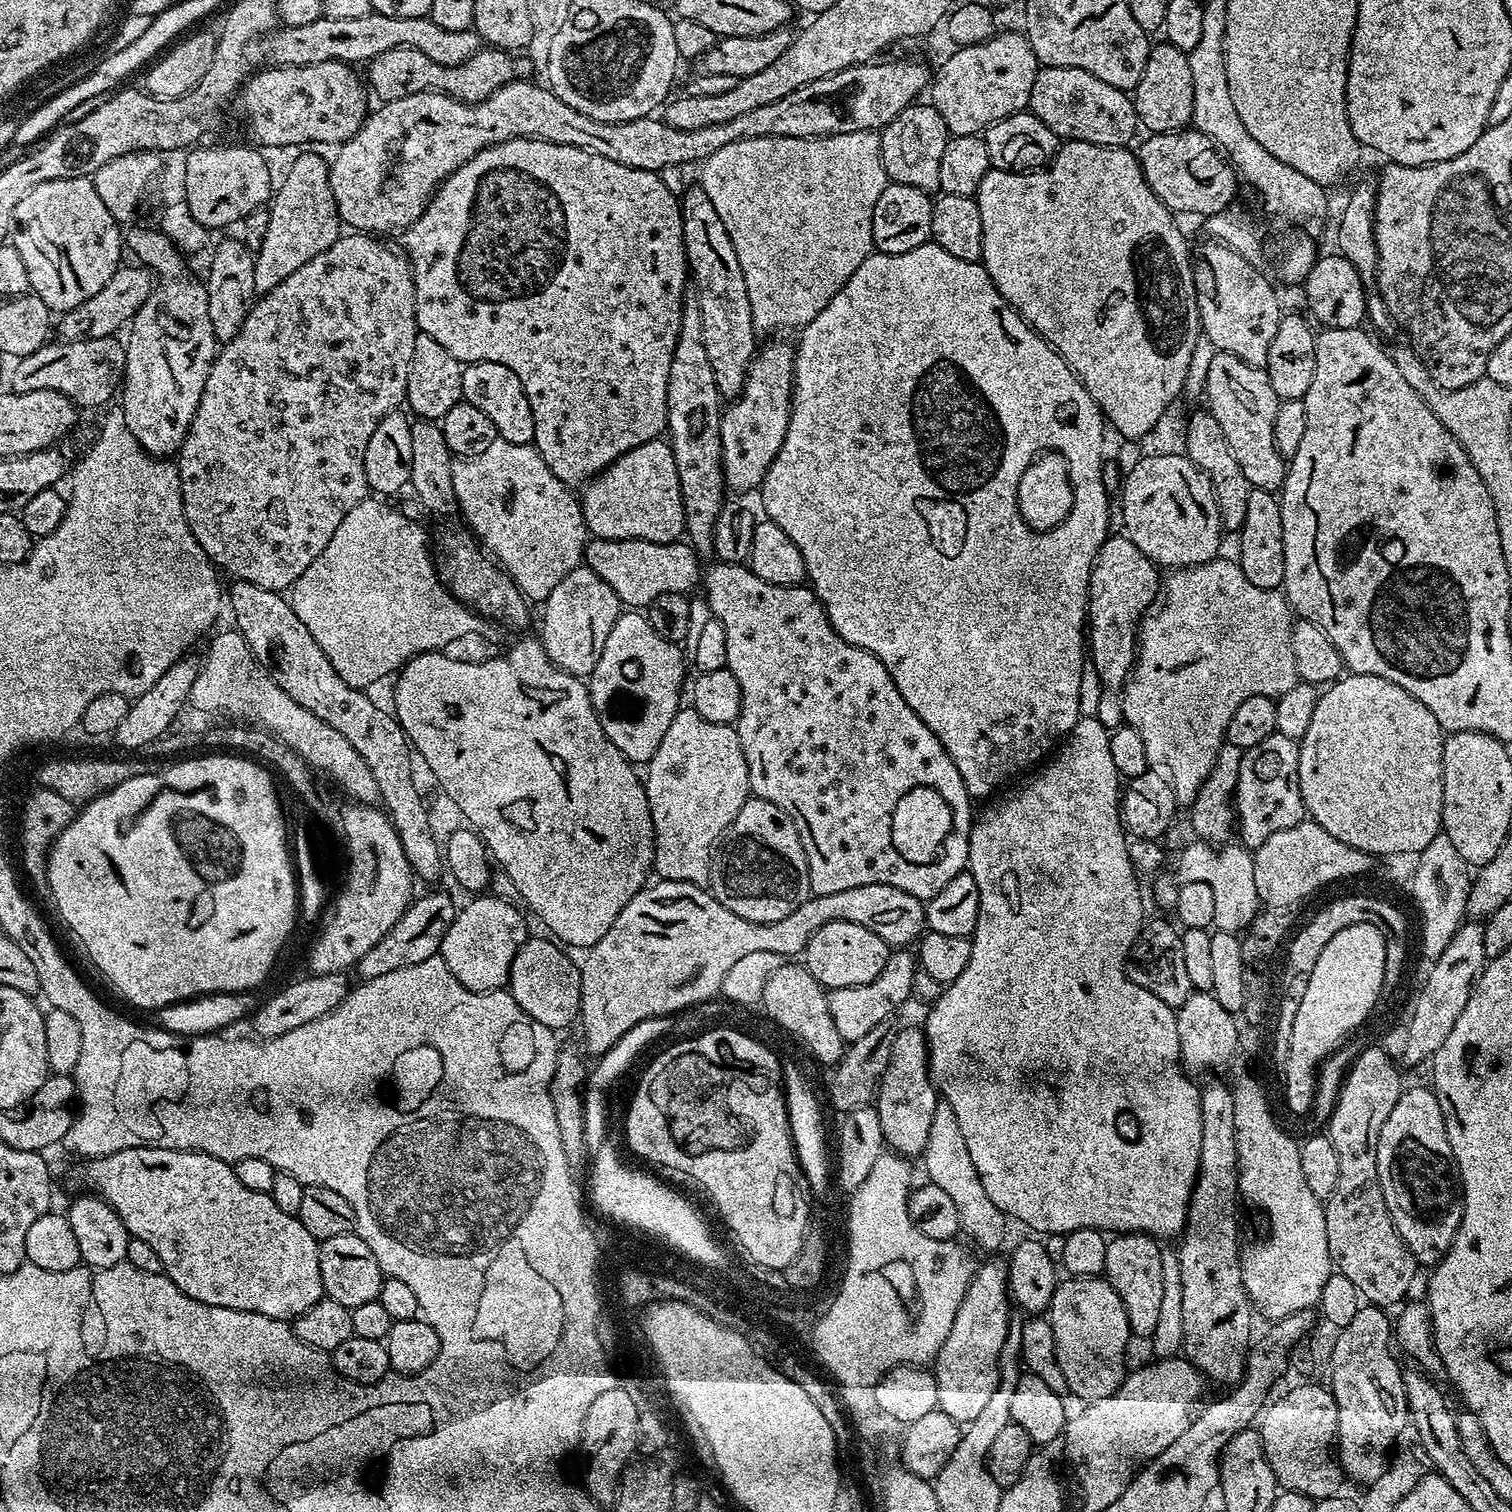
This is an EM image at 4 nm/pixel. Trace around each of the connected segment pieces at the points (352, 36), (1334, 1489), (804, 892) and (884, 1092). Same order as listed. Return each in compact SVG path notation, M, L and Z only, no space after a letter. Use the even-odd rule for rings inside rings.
M371 11L362 18L334 18L327 14L319 20L306 22L306 26L285 24L267 33L264 44L264 61L268 66L310 66L314 62L341 60L344 64L363 65L386 50L406 46L434 58L442 66L458 66L480 51L482 41L472 28L446 30L428 16L418 18L390 18Z
M1300 1382L1285 1396L1275 1397L1258 1417L1258 1431L1277 1485L1285 1492L1306 1494L1315 1502L1341 1491L1342 1469L1336 1449L1338 1406L1325 1385L1310 1383L1314 1382Z
M759 798L745 802L722 837L714 860L710 891L726 910L734 910L738 918L763 924L794 914L794 910L808 900L812 887L806 850L798 826L794 826L786 810Z
M901 1027L893 1038L890 1058L874 1097L885 1145L905 1158L919 1157L930 1138L930 1121L934 1118L937 1099L936 1085L928 1074L928 1049L923 1027Z

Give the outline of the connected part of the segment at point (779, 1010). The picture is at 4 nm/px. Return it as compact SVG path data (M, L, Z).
M786 962L774 974L770 974L770 982L766 982L762 1008L780 1028L785 1028L792 1036L797 1036L818 1059L824 1064L836 1066L845 1053L846 1041L838 1034L838 1026L834 1026L834 1018L830 1018L828 992L808 973L800 962Z

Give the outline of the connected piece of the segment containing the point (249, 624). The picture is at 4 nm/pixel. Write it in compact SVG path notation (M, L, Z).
M233 579L231 583L226 588L226 604L232 607L232 616L236 619L235 631L244 635L252 657L267 668L277 686L290 694L298 706L334 726L334 730L338 730L338 734L342 734L346 742L362 754L370 774L374 774L374 782L378 782L383 811L388 813L388 819L396 828L413 873L424 880L436 880L440 875L445 875L442 844L436 841L432 833L432 820L424 805L425 797L415 788L414 774L411 772L414 749L395 715L391 711L383 712L368 697L367 691L351 688L342 682L330 658L326 658L322 646L318 646L314 634L306 630L306 622L298 618L291 603L281 593L254 586L245 580Z

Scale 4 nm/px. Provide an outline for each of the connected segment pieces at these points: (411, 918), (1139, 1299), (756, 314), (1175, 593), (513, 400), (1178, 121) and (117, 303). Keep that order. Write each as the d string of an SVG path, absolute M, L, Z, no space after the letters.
M444 892L417 895L402 914L402 918L398 918L396 925L381 938L378 946L362 954L354 969L355 975L360 975L359 979L367 982L374 978L382 978L382 974L390 974L390 970L398 970L402 966L414 966L414 962L426 962L426 958L439 953L442 938L452 925L452 919L457 911L458 904Z
M1143 1232L1116 1234L1106 1246L1106 1266L1102 1276L1122 1300L1126 1308L1129 1329L1144 1338L1151 1337L1154 1326L1158 1326L1158 1313L1162 1303L1162 1248L1157 1237Z
M858 130L850 134L834 134L833 136L811 136L810 138L778 138L771 136L770 138L750 138L749 140L735 140L730 142L730 146L722 146L722 150L714 150L714 154L710 154L710 158L702 161L700 172L699 187L706 190L706 195L710 197L710 202L714 202L714 210L718 210L718 218L722 218L722 226L726 226L726 234L730 234L730 242L734 242L734 254L738 254L738 262L742 266L742 274L746 278L746 294L750 294L750 310L752 311L752 321L754 326L761 332L772 332L768 334L780 334L783 328L796 328L802 330L814 318L818 318L818 314L830 302L830 298L834 298L834 294L838 294L838 290L842 290L842 286L846 286L846 282L850 278L850 274L854 274L854 270L858 270L858 266L862 266L862 262L866 262L866 258L872 255L874 245L872 242L872 223L874 222L874 202L878 202L882 190L889 184L889 178L884 169L882 162L882 154L880 153L880 132L867 132L866 130Z
M1217 558L1205 564L1196 564L1192 568L1178 568L1169 571L1163 577L1162 599L1155 611L1140 621L1136 663L1131 676L1125 680L1122 689L1124 716L1128 719L1129 726L1136 731L1141 746L1144 747L1144 756L1149 760L1147 763L1151 767L1161 769L1166 774L1174 777L1174 794L1176 795L1177 805L1180 806L1191 804L1195 795L1198 794L1199 788L1206 781L1207 775L1210 774L1215 758L1219 754L1219 748L1226 741L1228 727L1234 718L1234 710L1238 710L1238 706L1242 706L1242 702L1246 702L1246 698L1254 698L1255 696L1275 698L1286 694L1286 690L1290 690L1290 686L1298 683L1296 667L1294 666L1294 650L1290 650L1290 636L1294 623L1292 605L1288 603L1283 591L1254 586L1254 582L1250 582L1250 578L1246 578L1246 574L1242 574L1239 563L1235 559L1224 559Z
M478 362L463 365L462 397L467 403L478 406L490 422L494 422L497 437L515 444L532 444L534 438L534 414L526 398L524 383L510 370L498 362Z
M1167 42L1153 43L1148 50L1146 58L1146 70L1142 70L1142 78L1134 90L1134 103L1136 105L1136 118L1141 125L1149 129L1149 133L1179 132L1187 129L1192 122L1194 114L1194 81L1190 74L1190 62L1188 54L1178 50L1178 46Z
M141 264L123 265L111 275L110 281L87 299L70 311L63 313L56 324L59 337L63 340L86 340L90 337L106 337L115 335L118 328L127 325L138 310L146 302L156 284L156 278L151 269Z

